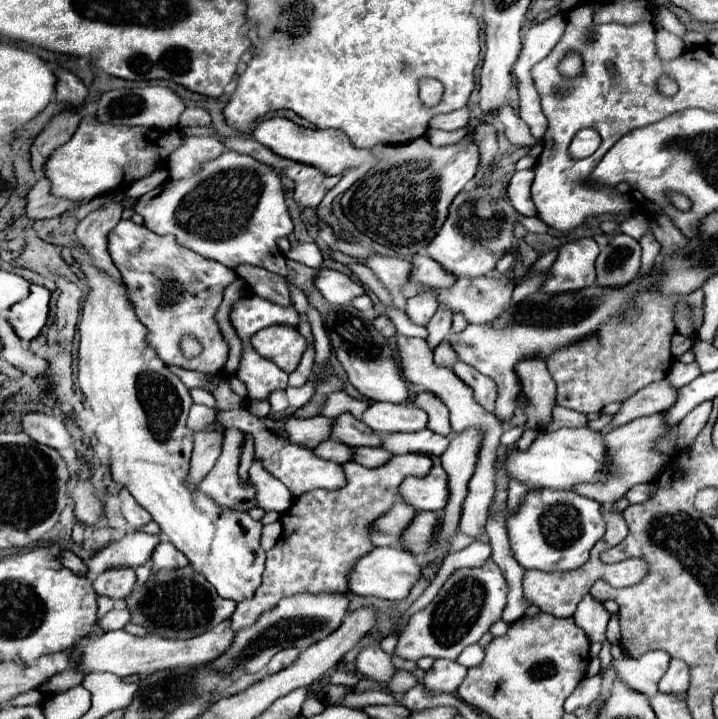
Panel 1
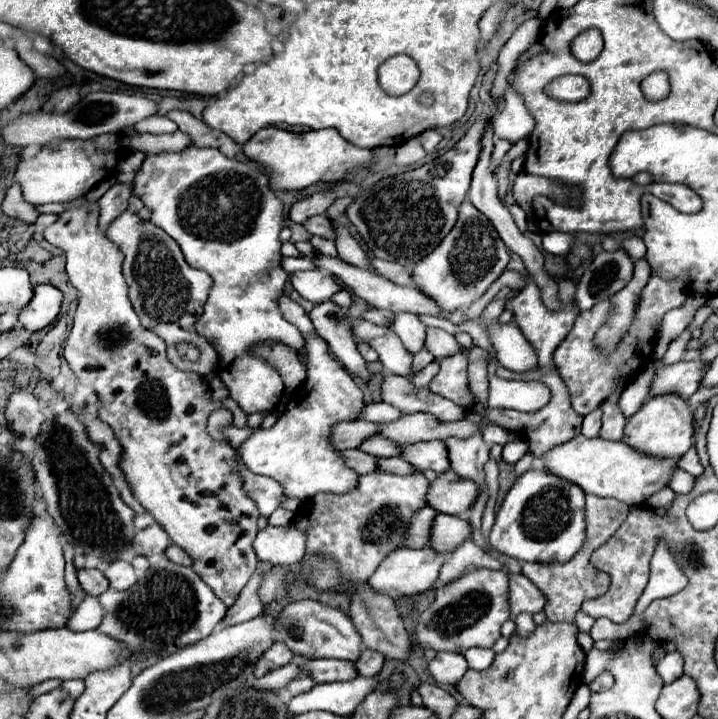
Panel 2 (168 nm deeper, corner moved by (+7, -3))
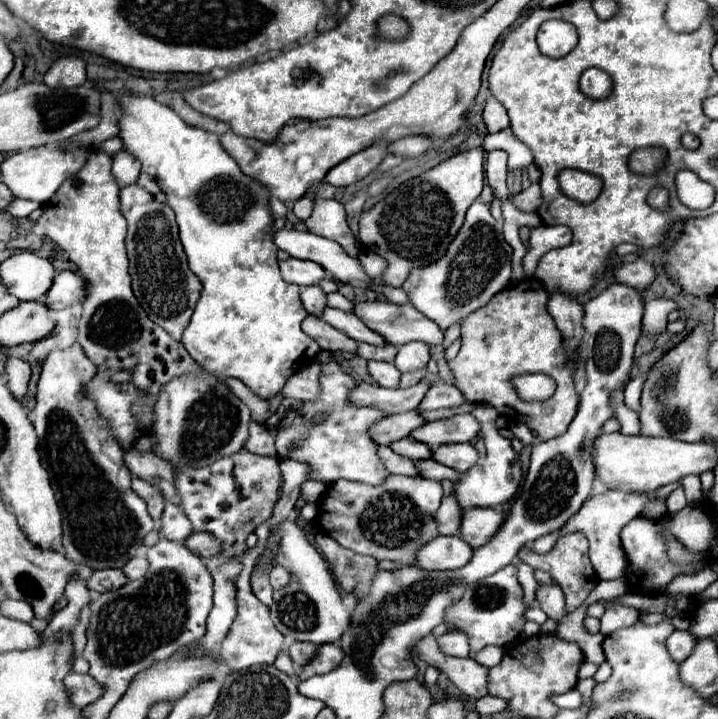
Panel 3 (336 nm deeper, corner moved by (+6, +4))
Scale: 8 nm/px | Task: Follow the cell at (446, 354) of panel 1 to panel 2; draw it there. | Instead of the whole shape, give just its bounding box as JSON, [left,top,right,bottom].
[412,362,438,388]

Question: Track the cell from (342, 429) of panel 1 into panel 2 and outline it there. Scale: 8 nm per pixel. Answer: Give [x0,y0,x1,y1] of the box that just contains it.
[360,436,400,458]

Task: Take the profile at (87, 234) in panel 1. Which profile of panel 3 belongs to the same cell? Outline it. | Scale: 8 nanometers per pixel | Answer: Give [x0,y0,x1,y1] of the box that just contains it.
[113,149,141,187]

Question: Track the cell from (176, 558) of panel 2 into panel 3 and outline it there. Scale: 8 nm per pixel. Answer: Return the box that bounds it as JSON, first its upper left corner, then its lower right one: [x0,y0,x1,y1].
[185,531,221,559]

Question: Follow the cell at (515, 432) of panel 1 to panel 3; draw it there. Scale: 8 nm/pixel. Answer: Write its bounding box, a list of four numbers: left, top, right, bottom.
[455,405,523,509]

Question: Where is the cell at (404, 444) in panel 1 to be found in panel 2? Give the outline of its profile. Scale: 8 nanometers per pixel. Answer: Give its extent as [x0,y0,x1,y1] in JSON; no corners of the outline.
[402,440,448,474]

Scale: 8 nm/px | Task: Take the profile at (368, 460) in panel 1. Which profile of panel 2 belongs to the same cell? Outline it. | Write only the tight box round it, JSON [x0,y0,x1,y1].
[376,456,414,474]

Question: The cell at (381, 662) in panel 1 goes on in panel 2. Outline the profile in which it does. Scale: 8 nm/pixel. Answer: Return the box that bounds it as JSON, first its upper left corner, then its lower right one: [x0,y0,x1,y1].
[274,600,362,662]

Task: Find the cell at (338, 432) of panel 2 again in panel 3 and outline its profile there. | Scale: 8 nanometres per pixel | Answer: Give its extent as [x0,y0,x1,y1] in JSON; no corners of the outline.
[373,409,425,445]

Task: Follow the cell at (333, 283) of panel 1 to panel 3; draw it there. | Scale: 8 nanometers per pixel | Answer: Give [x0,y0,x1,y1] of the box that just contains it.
[279,259,325,287]

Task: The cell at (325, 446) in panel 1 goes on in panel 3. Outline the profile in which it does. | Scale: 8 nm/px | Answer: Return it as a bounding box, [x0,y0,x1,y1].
[381,447,419,477]

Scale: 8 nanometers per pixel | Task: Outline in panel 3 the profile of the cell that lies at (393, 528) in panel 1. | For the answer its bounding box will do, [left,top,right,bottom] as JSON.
[437,497,463,535]

